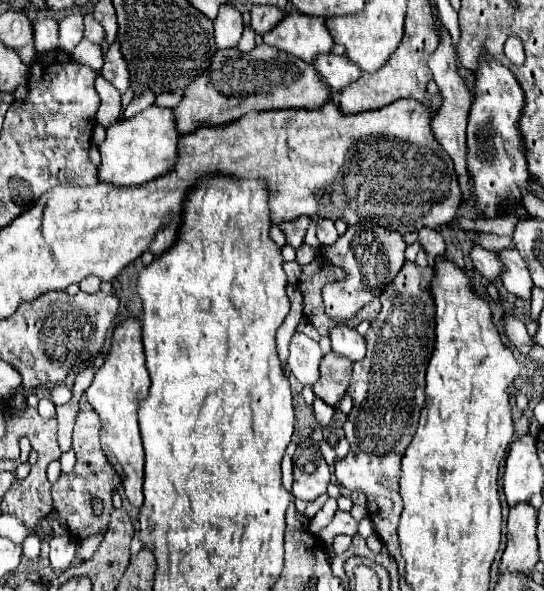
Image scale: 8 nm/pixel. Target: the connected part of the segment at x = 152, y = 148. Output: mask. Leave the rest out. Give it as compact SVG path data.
M148 107L132 119L118 121L108 127L104 143L98 145L102 163L98 165L98 181L116 187L134 187L148 183L172 169L176 161L178 131L174 127L172 109Z

